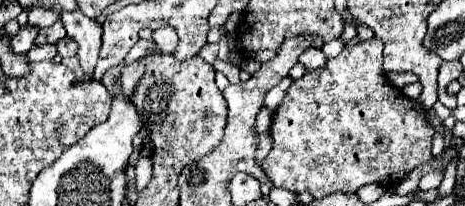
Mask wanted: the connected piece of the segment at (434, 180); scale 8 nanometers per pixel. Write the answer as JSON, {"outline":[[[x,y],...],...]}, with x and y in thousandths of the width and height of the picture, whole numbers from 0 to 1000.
{"outline":[[[948,830],[918,835],[905,874],[901,874],[901,922],[927,922],[927,913],[944,913],[953,874],[953,840]]]}

